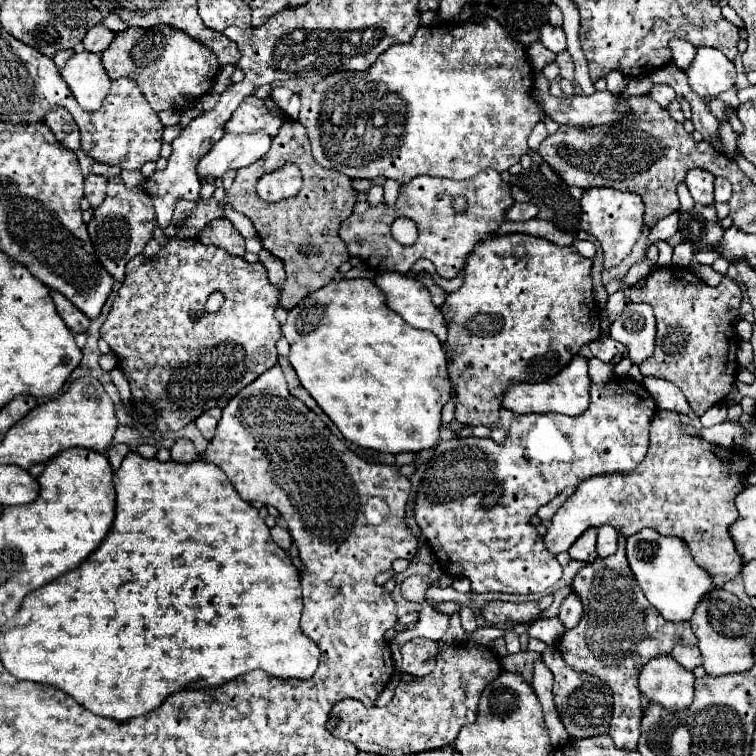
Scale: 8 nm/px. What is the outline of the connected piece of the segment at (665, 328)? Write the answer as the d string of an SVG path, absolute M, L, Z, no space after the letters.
M674 265L658 267L656 271L652 271L646 277L644 287L634 285L628 291L630 301L648 303L654 309L654 317L656 317L656 349L654 349L652 357L648 357L644 363L640 363L640 373L648 375L648 377L666 379L666 381L674 383L676 387L680 387L686 401L690 403L690 409L698 417L702 417L710 407L720 403L734 387L736 369L738 369L736 349L740 343L740 339L736 335L736 323L742 319L740 317L742 297L744 297L744 293L742 293L740 285L730 277L724 277L716 287L710 287L696 273L688 271L686 267L674 267Z

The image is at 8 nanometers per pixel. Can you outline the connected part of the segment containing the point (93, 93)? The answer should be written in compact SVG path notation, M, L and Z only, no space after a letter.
M86 49L76 51L66 61L60 73L74 93L76 101L86 111L96 111L102 107L102 101L110 91L112 79L106 75L100 53L90 53Z

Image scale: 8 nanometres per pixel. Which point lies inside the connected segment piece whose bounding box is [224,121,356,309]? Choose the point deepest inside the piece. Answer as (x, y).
(302, 231)

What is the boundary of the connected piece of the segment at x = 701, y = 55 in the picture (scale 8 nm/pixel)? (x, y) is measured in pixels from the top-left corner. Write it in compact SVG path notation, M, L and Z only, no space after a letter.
M698 47L690 67L684 73L690 89L708 99L718 97L736 81L734 63L730 63L724 53L712 47Z

